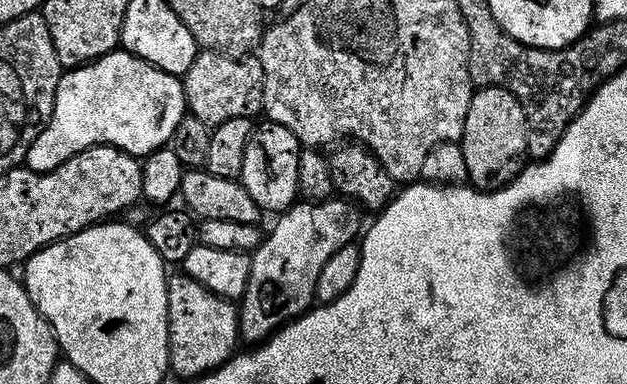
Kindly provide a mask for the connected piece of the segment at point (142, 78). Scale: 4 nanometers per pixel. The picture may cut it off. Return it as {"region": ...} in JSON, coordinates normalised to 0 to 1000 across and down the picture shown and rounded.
{"region":[[[185,128],[144,164],[102,182],[91,221],[81,310],[69,344],[51,367],[40,424],[51,445],[81,445],[137,383],[159,378],[190,383],[207,404],[233,409],[252,383],[271,375],[276,336],[282,336],[297,289],[298,258],[292,247],[292,208],[287,198],[263,190],[204,133]]]}

